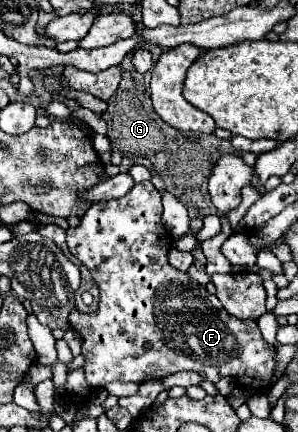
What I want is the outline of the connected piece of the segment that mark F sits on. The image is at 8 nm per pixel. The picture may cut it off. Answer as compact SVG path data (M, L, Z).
M145 181L133 185L133 189L121 199L91 205L81 217L79 227L67 229L69 251L87 265L101 293L97 311L85 315L73 309L69 315L71 327L83 339L81 355L85 357L85 377L89 385L105 387L111 381L145 383L151 379L163 379L177 371L199 371L211 383L231 375L239 385L255 389L269 387L273 383L275 347L265 343L257 321L241 321L225 313L215 295L207 293L203 285L167 263L171 235L161 221L161 211L159 191L151 181Z

